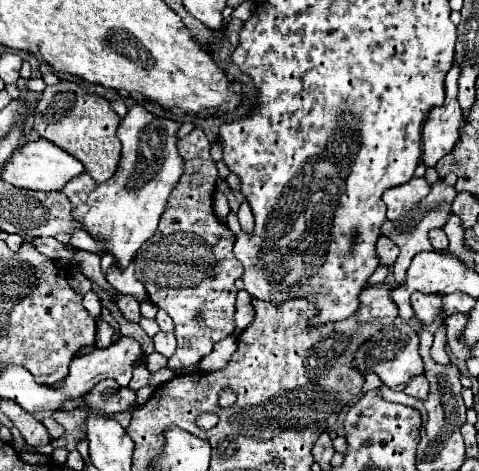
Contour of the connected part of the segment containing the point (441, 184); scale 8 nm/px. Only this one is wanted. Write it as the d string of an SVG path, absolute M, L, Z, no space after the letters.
M439 179L437 183L431 185L431 193L415 205L415 211L411 211L411 215L403 215L403 219L397 219L397 221L387 219L387 223L383 223L381 235L389 237L399 247L399 257L393 263L393 277L395 277L397 285L405 285L405 271L417 253L433 251L427 233L431 229L443 229L443 223L447 223L447 215L451 215L451 203L453 203L455 195L457 195L455 187L447 185L443 179Z

